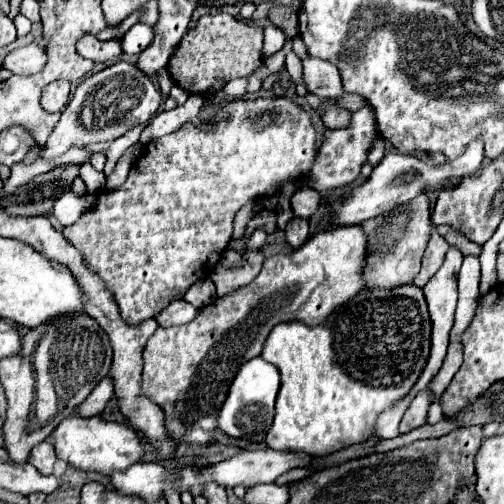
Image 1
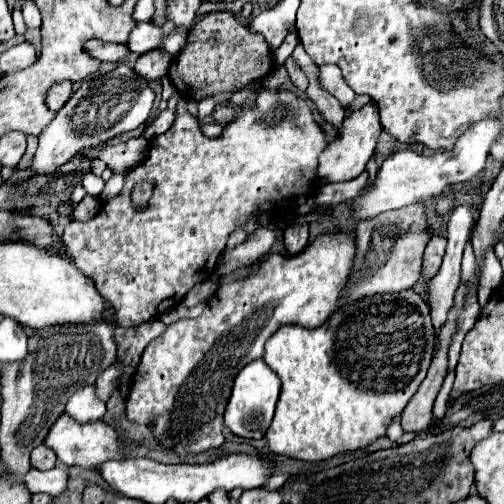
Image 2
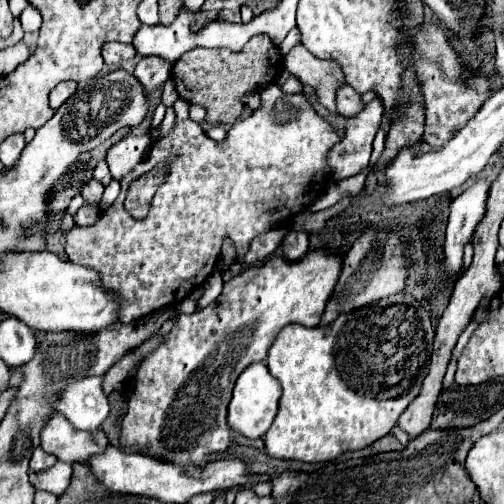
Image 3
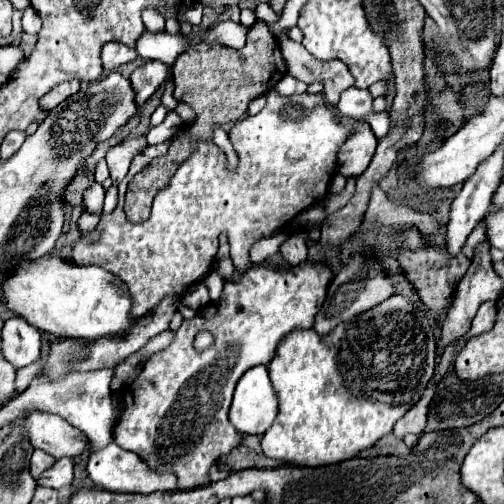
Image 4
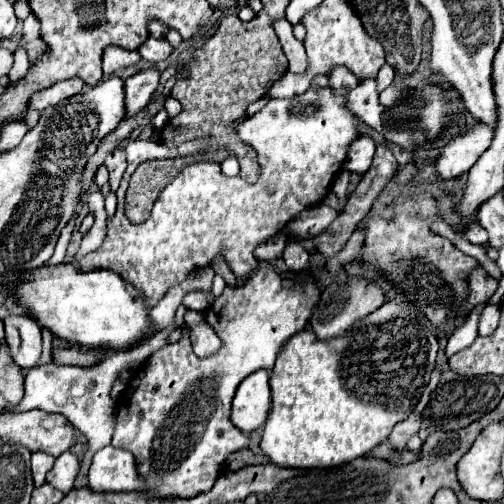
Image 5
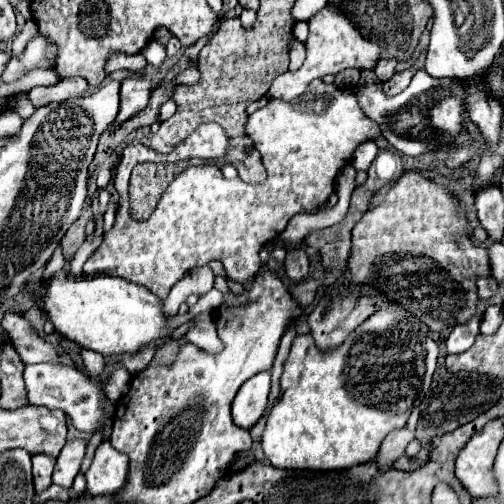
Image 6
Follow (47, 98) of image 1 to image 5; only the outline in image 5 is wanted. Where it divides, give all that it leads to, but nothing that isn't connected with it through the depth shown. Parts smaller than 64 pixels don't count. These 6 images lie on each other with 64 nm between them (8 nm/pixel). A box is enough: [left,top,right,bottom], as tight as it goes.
[30,78,84,112]

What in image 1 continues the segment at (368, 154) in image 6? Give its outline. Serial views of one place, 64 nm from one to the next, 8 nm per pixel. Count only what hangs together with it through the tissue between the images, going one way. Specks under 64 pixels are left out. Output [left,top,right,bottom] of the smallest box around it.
[306,106,378,192]

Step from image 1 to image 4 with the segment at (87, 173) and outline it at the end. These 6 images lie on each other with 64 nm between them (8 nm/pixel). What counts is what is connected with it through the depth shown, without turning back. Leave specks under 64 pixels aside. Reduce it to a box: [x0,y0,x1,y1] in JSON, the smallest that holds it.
[84,182,104,214]

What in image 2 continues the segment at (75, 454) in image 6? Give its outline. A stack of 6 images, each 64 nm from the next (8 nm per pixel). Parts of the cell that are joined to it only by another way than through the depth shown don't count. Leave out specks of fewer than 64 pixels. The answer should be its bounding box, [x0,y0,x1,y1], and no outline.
[22,468,68,496]

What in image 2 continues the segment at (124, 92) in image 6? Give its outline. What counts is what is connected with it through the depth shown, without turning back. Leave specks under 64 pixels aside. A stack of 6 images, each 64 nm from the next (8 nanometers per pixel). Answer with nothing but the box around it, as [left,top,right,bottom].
[134,50,172,82]

